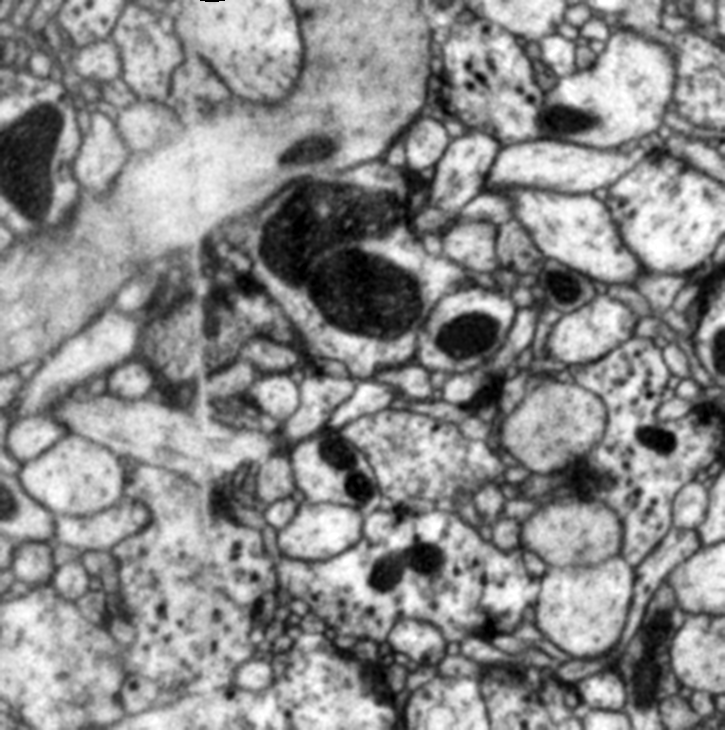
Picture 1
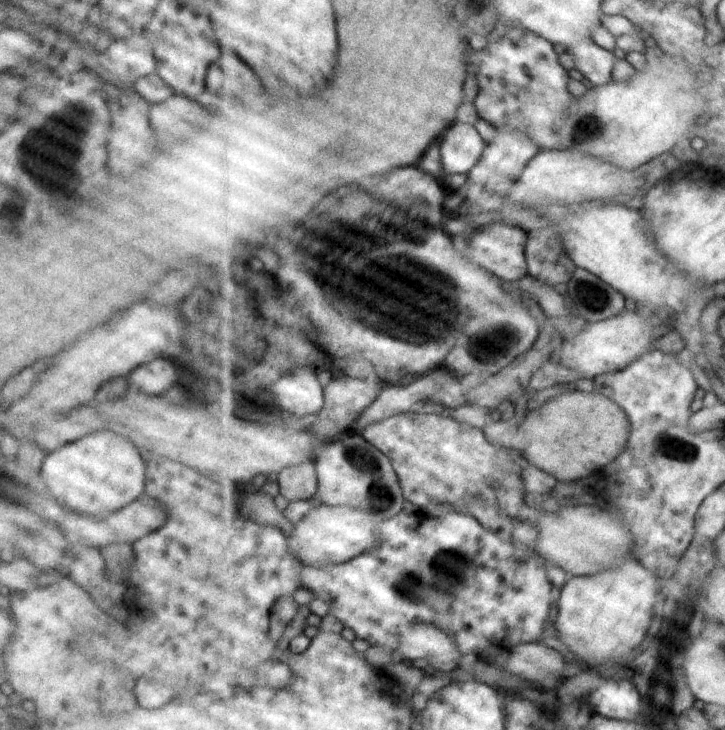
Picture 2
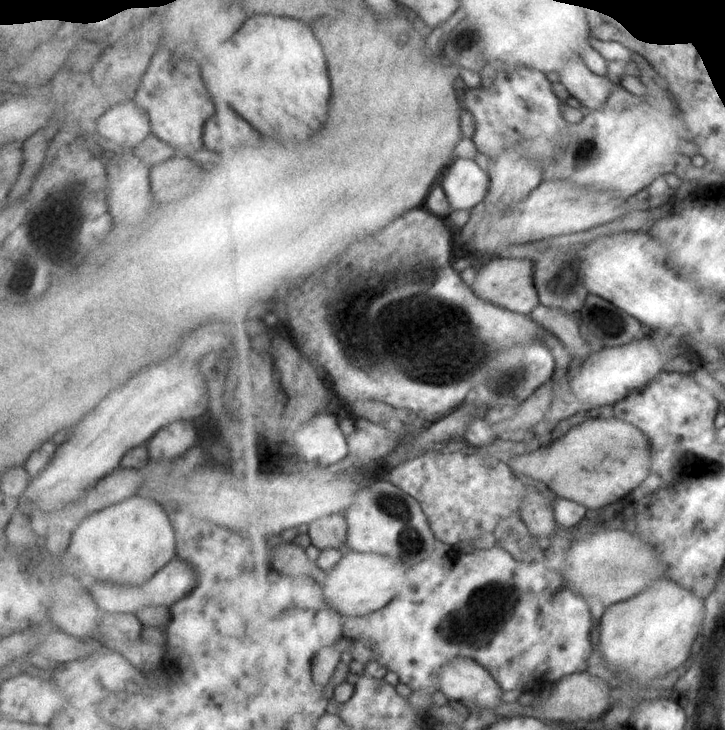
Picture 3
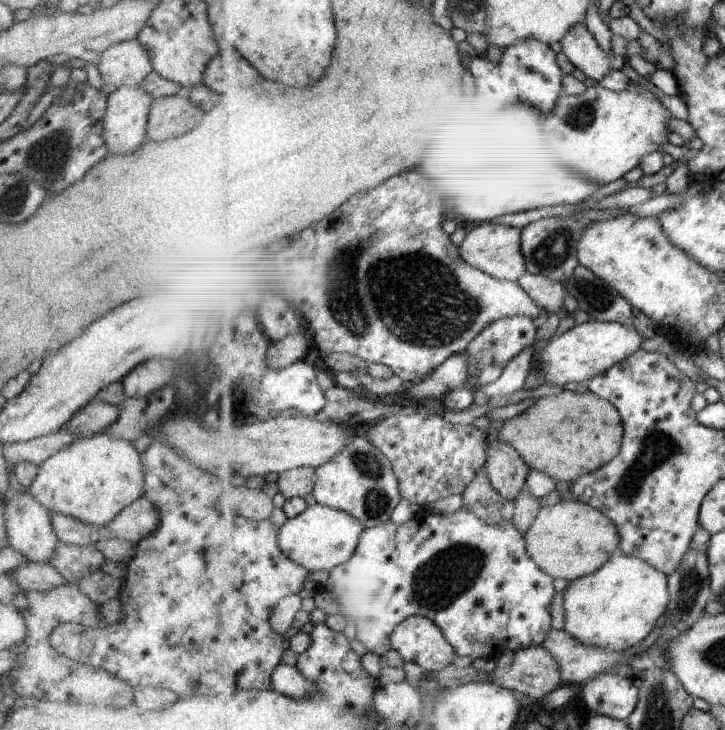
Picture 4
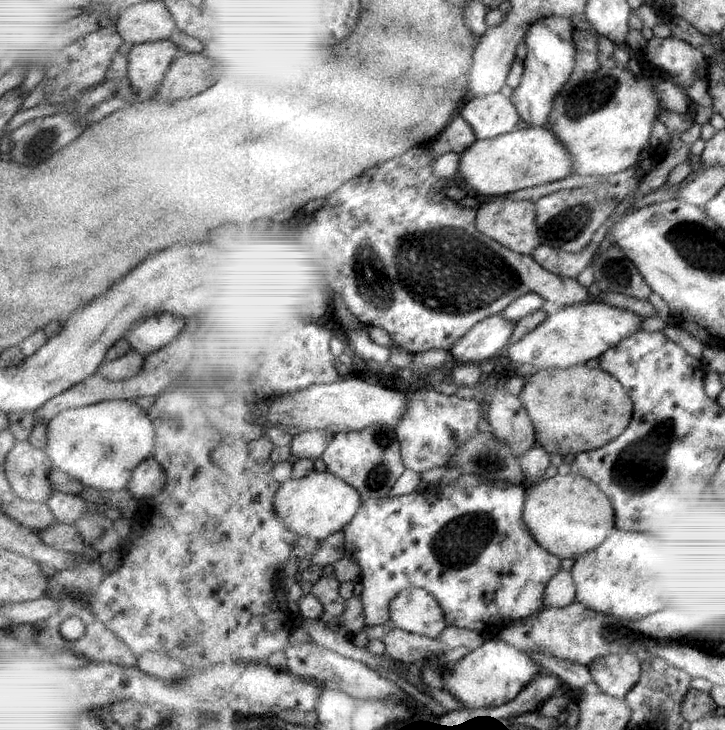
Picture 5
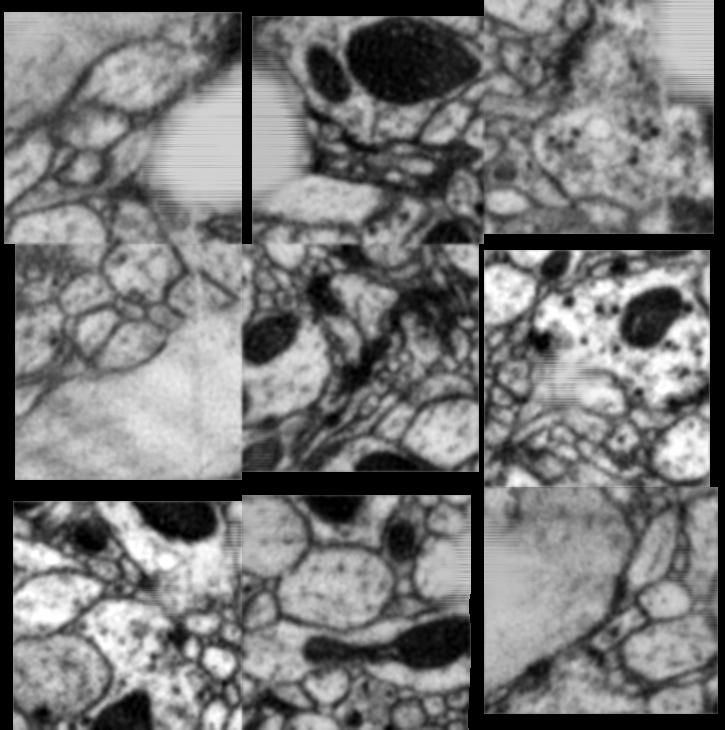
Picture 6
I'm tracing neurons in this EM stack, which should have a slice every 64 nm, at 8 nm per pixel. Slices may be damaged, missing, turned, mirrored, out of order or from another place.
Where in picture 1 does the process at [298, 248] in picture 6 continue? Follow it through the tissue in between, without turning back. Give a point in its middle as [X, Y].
[559, 55]

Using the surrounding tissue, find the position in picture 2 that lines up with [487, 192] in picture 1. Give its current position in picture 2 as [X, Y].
[519, 199]

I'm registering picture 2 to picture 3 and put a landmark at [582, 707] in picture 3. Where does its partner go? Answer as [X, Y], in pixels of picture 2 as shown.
[536, 678]

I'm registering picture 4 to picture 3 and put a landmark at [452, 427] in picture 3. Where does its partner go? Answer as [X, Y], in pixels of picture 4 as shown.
[430, 388]

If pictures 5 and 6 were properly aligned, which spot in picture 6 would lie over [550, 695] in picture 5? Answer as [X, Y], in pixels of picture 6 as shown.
[260, 713]

